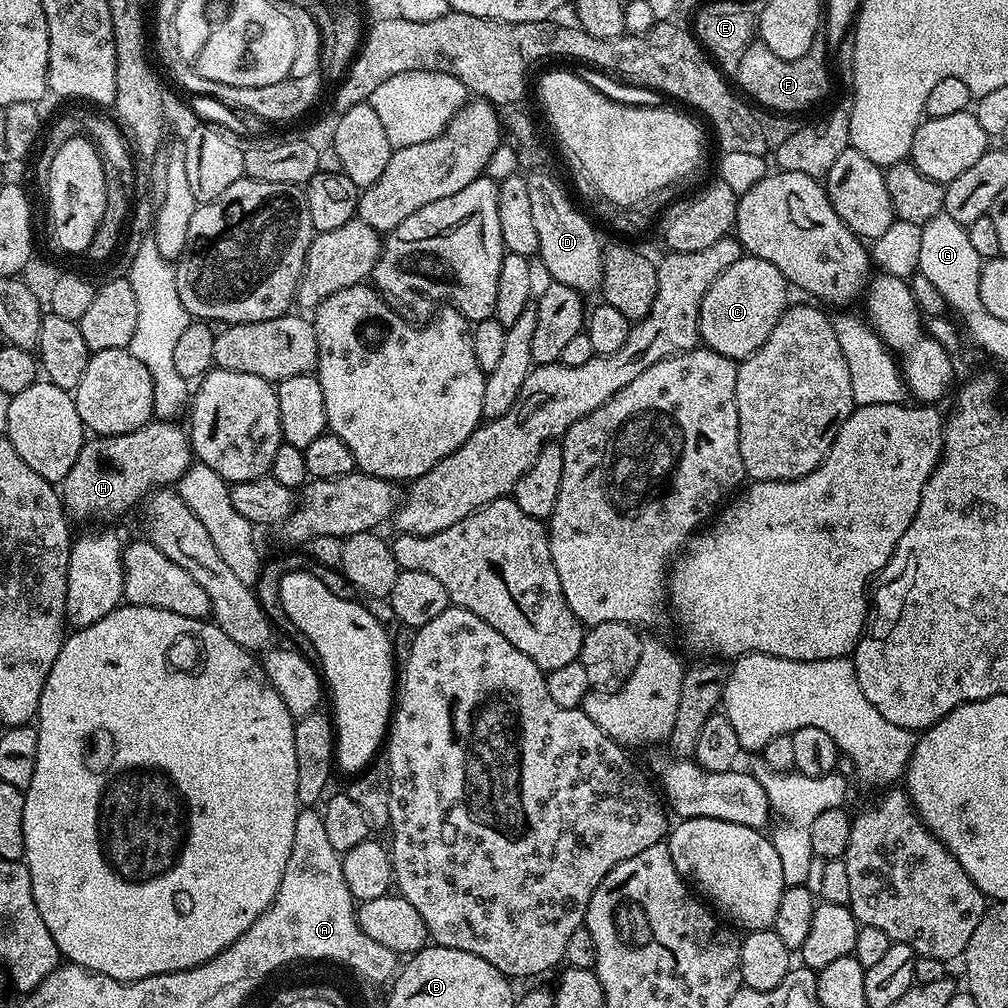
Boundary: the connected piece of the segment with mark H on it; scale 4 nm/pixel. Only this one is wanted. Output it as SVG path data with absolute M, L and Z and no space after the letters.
M153 418L146 426L130 434L85 439L82 450L78 450L78 459L74 461L74 466L70 466L70 474L66 474L62 481L64 511L73 521L108 520L118 512L126 511L136 499L139 501L149 493L153 486L175 485L193 462L194 453L189 433L185 429L183 432L176 422L168 418Z

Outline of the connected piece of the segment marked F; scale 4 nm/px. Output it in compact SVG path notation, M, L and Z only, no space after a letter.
M818 38L805 56L787 60L778 58L770 46L754 42L746 54L742 54L734 80L738 88L740 83L739 91L757 105L760 103L762 107L773 108L776 112L804 112L814 107L828 92L828 51L830 45L827 39Z

